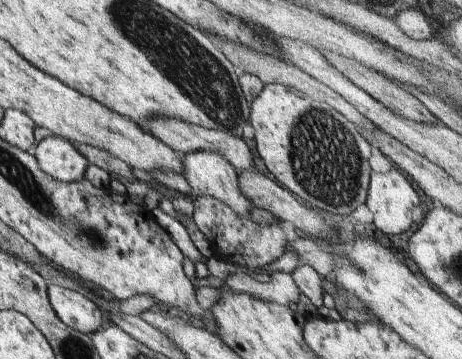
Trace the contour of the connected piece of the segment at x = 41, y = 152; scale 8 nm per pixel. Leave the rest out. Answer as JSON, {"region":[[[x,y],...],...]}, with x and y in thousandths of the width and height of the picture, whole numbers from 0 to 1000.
{"region":[[[108,379],[87,393],[69,423],[84,465],[134,507],[175,504],[193,460],[186,437],[160,412],[156,396],[132,379]]]}

